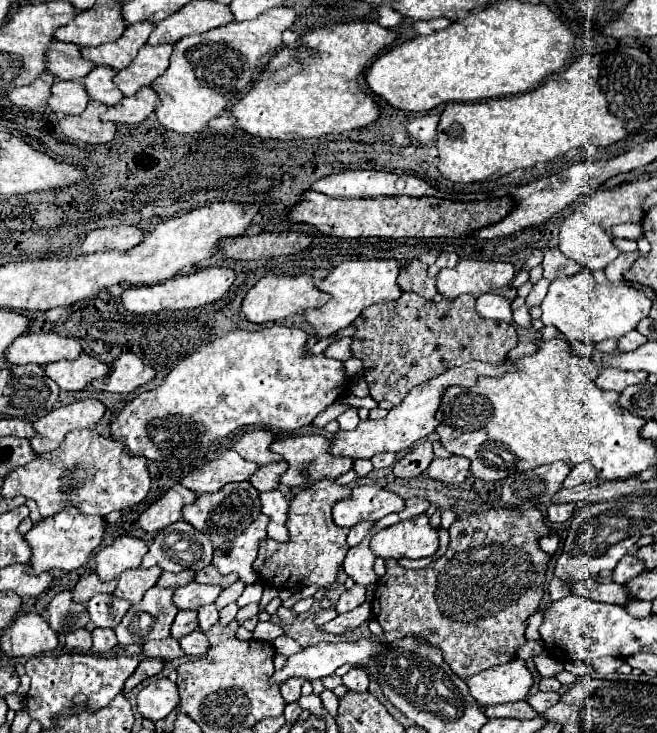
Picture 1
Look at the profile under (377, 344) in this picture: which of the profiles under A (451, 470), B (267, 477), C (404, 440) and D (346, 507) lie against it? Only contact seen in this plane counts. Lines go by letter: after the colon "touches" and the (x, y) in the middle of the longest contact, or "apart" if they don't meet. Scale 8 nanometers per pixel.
A: apart
B: apart
C: touches (446, 370)
D: apart

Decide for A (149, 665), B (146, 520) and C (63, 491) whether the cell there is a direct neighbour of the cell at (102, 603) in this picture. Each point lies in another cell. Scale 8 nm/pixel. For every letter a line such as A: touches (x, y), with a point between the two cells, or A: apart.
A: apart
B: apart
C: apart

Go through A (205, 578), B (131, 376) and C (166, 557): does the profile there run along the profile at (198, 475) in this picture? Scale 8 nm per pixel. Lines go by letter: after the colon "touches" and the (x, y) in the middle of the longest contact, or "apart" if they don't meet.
A: apart
B: apart
C: apart

